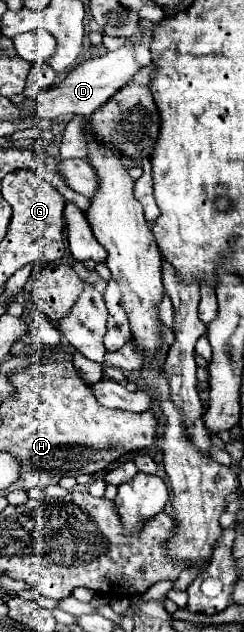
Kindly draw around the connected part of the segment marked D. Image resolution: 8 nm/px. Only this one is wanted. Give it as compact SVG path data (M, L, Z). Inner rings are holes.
M126 45L126 47L120 47L118 51L108 51L102 57L80 63L66 75L64 81L54 83L50 89L42 91L34 99L26 99L18 107L22 113L32 113L38 119L56 119L62 115L90 117L98 107L102 107L108 101L108 97L112 97L122 85L126 85L138 69L140 67L134 61L134 47Z

